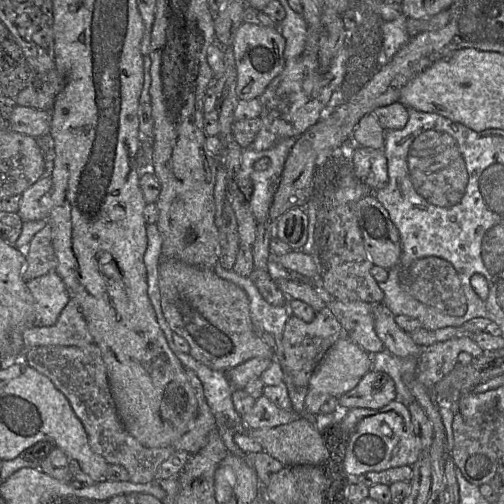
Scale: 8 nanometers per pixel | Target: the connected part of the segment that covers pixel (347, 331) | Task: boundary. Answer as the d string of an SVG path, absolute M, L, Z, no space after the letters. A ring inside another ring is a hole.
M327 299L327 306L341 324L344 336L370 355L385 350L383 342L375 332L373 305L375 304L363 301Z

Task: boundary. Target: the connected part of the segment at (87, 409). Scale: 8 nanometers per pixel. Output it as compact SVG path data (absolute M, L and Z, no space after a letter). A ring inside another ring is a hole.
M40 346L28 349L22 354L21 362L46 376L67 398L75 415L83 424L91 449L103 457L109 465L119 465L126 469L129 481L135 484L151 483L159 466L176 451L197 453L208 442L208 435L216 426L216 421L204 395L203 387L196 374L185 368L186 374L198 403L195 418L188 430L172 445L148 448L139 443L123 426L111 394L106 366L98 346Z

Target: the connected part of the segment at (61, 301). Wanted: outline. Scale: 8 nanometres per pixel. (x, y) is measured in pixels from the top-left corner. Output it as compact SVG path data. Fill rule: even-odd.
M56 271L27 282L36 304L35 326L54 325L70 300L67 288Z

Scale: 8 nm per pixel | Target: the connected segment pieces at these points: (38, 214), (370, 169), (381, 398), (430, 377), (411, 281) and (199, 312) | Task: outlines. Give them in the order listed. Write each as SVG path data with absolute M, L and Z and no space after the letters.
M45 173L23 192L17 213L24 222L48 219L52 207L52 189L51 175Z
M356 146L352 152L355 175L372 190L388 184L387 159L381 150Z
M371 369L355 388L338 398L341 411L354 408L380 409L396 399L393 379L386 373Z
M473 336L452 338L421 348L417 357L416 377L427 388L433 388L455 368L460 353L466 352L475 358L485 352Z
M428 256L415 260L399 274L403 290L419 302L431 306L449 316L460 317L467 311L467 302L459 276L453 265L440 257Z
M162 259L159 288L162 311L170 329L188 342L189 355L209 369L228 372L252 358L275 359L274 349L262 340L253 327L246 292L238 285L220 278L213 269L189 265L176 259Z

